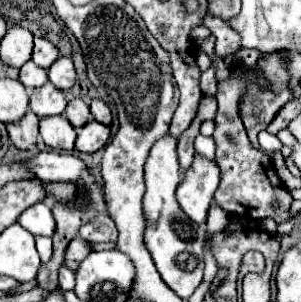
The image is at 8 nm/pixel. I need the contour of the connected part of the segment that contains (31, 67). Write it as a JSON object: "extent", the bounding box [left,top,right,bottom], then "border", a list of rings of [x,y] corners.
{"extent":[20,60,48,90],"border":[[[32,60],[26,62],[22,68],[20,68],[20,82],[32,90],[32,88],[38,88],[38,86],[44,86],[48,82],[48,76],[46,76],[46,70],[36,66]]]}

